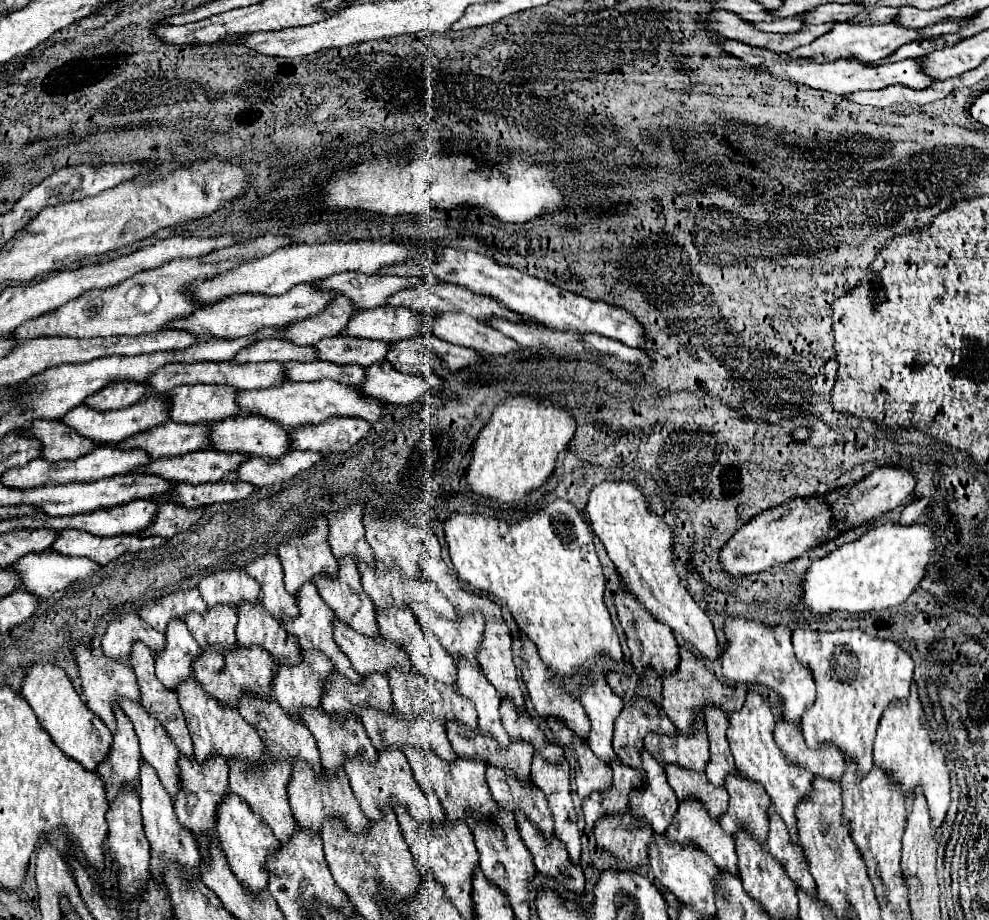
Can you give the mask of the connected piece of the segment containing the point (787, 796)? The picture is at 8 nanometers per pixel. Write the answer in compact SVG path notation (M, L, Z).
M749 692L745 698L745 704L739 712L729 712L727 714L729 728L727 728L727 738L731 746L731 754L735 758L737 770L759 784L765 786L771 804L775 806L777 814L785 820L789 834L797 840L797 818L795 818L795 806L799 800L809 796L809 788L813 782L813 776L809 770L791 764L781 748L773 740L773 728L775 728L775 716L771 714L771 706L759 692Z

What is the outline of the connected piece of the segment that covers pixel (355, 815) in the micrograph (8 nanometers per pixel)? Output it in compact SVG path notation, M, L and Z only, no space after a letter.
M301 758L293 760L293 772L291 772L291 778L287 782L291 812L293 812L295 820L303 828L309 828L309 830L315 830L315 832L321 830L321 824L323 824L323 820L327 816L337 816L337 818L341 818L347 824L349 830L359 834L359 832L363 832L367 828L369 820L361 812L361 808L359 808L359 804L357 804L357 800L355 800L355 796L351 792L349 778L345 774L345 770L337 770L335 774L331 774L327 770L315 772L305 760L301 760Z

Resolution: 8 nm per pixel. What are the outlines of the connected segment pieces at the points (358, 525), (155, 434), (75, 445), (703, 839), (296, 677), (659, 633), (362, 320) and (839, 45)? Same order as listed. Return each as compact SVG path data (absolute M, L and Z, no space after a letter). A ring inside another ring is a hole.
M351 502L347 508L339 512L331 512L329 516L329 536L327 542L335 558L351 556L355 560L363 560L367 564L375 564L373 550L365 542L365 528L363 528L363 506Z
M165 420L163 424L139 432L123 442L117 444L119 450L143 450L157 460L161 456L181 456L193 450L205 450L205 430L209 424L185 426L185 424L171 424Z
M33 420L23 430L27 436L41 442L41 458L49 462L75 460L93 450L93 440L77 436L71 428L57 420Z
M681 800L673 824L667 828L667 836L673 842L693 842L711 860L729 872L737 874L737 854L733 836L725 834L721 826L709 816L707 808L699 800Z
M321 650L303 652L301 662L287 666L275 664L273 698L293 716L299 718L303 706L319 706L323 684L333 670L333 662Z
M619 576L619 582L621 582L621 588L617 590L617 594L613 594L613 602L617 608L619 622L625 630L625 636L627 636L627 646L631 652L633 670L637 674L643 674L645 668L651 666L659 672L659 676L663 672L673 672L673 668L677 668L677 664L679 664L679 646L677 646L673 630L667 624L655 620L651 616L651 612L647 612L647 608L643 608L643 604L637 600L637 596L633 596L631 590L625 586L621 576Z
M373 308L353 312L349 324L341 332L341 336L351 338L371 338L371 340L403 340L419 334L421 314L407 308Z
M965 20L957 22L957 24L935 24L933 28L923 28L921 32L913 32L913 28L897 28L895 24L851 24L851 22L843 22L843 24L835 24L827 34L815 38L811 44L807 46L801 46L801 48L795 48L793 52L789 54L779 54L781 60L789 60L789 58L809 58L817 64L823 64L823 62L833 62L833 60L847 60L847 58L853 58L853 60L859 60L859 62L877 62L885 56L889 56L891 52L895 52L901 44L909 42L909 40L919 40L921 36L941 36L941 34L949 34L949 32L955 32L961 24L965 24Z

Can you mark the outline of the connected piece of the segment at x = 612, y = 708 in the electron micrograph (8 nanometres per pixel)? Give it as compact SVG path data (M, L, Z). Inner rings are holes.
M591 672L589 678L583 682L581 686L581 694L579 700L591 720L591 732L589 732L589 748L593 748L593 752L603 760L603 762L611 762L615 760L615 752L611 746L611 738L613 738L613 724L615 724L615 716L619 716L621 708L623 708L623 700L619 694L615 694L605 676L601 672Z

